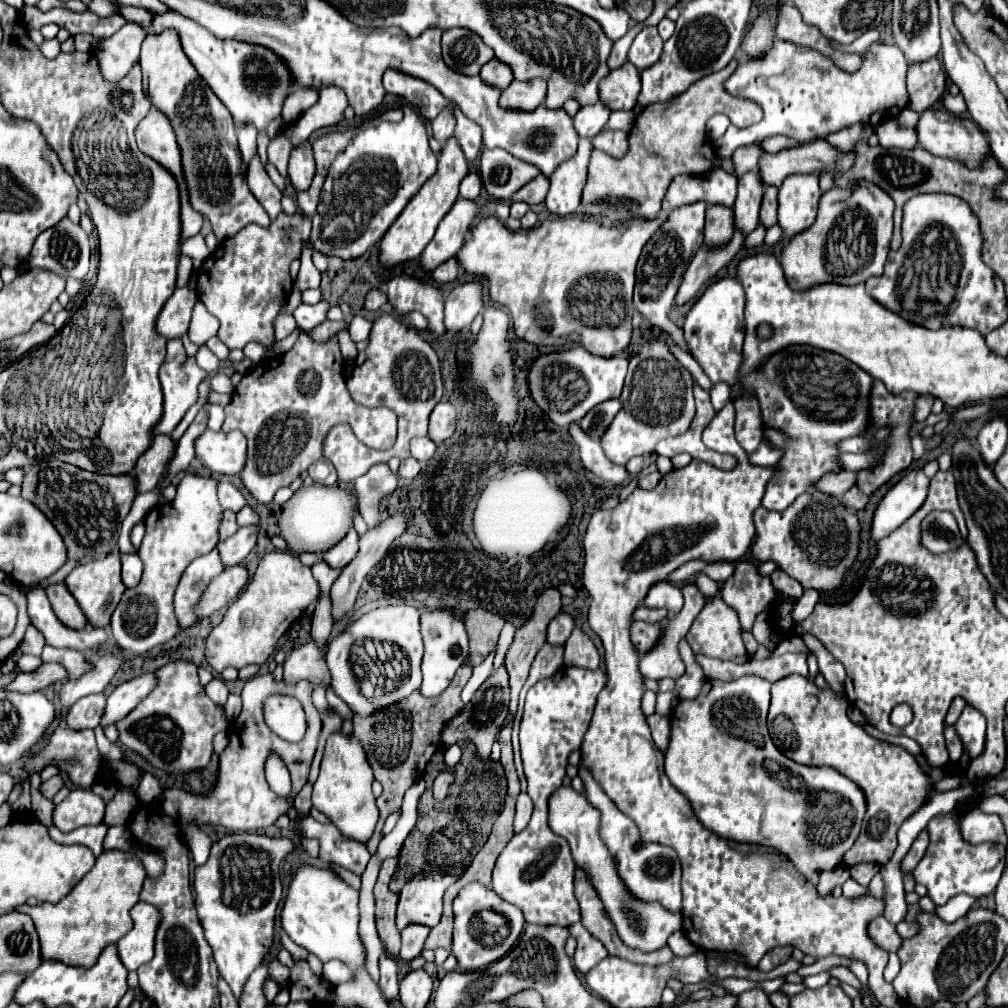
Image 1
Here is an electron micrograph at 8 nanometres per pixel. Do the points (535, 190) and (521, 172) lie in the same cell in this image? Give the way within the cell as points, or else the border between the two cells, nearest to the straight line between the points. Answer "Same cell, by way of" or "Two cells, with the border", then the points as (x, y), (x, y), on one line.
Two cells, with the border (510, 202), (514, 193), (517, 193), (524, 185), (532, 181), (534, 177), (540, 175), (541, 172)

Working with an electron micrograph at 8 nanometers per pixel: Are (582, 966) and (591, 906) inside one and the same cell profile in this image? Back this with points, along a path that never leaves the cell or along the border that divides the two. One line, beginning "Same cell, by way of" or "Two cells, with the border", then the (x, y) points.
Two cells, with the border (581, 922), (598, 941), (604, 944), (609, 956)

